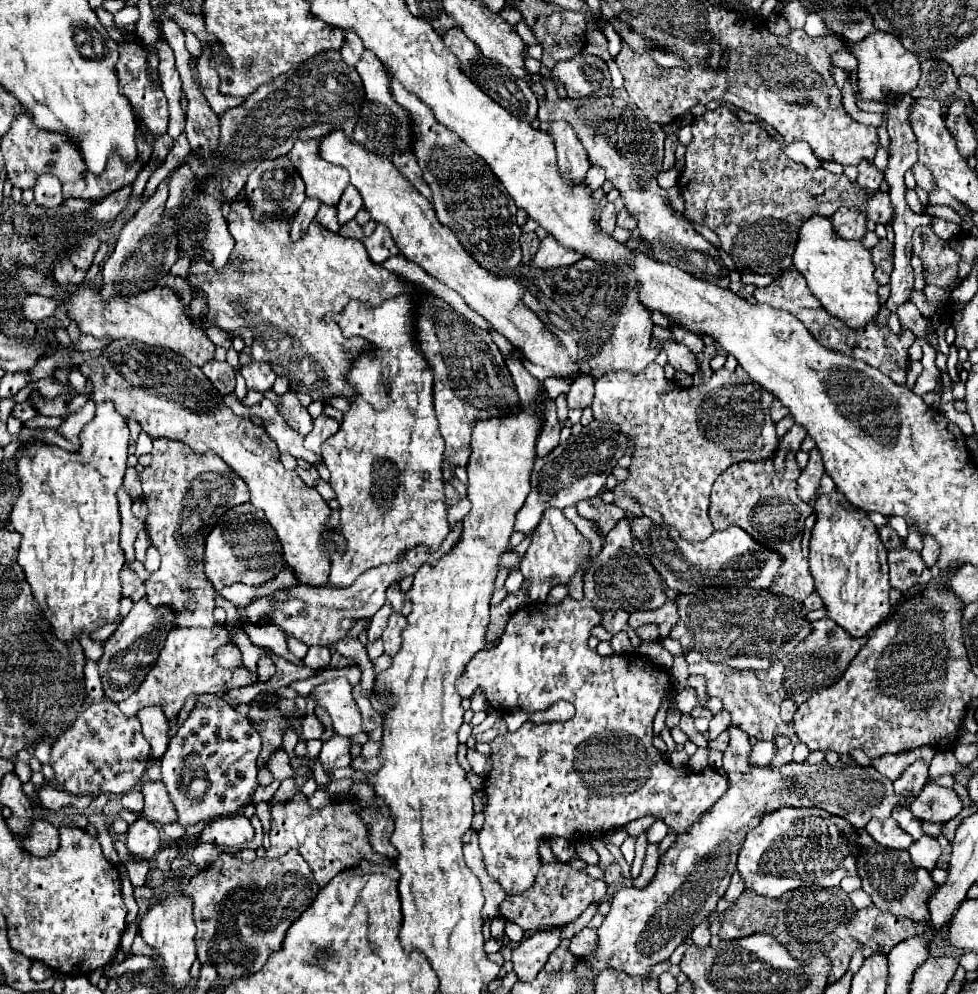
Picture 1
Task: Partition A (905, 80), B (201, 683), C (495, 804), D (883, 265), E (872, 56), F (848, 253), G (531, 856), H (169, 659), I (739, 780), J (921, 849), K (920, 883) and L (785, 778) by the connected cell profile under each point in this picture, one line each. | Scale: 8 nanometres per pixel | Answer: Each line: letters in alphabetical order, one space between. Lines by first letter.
A E
B H
C G
D
F
I L
J
K

